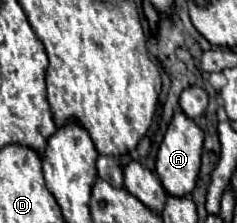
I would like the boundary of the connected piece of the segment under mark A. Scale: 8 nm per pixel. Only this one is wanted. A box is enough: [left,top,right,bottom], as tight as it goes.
[156,110,204,196]

